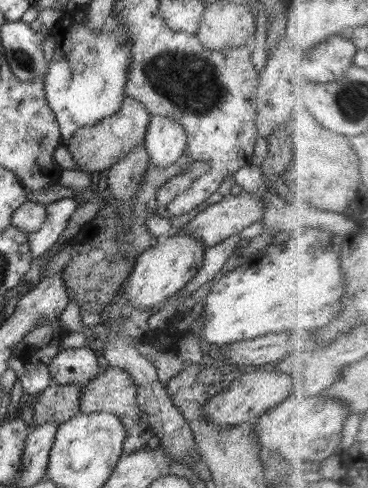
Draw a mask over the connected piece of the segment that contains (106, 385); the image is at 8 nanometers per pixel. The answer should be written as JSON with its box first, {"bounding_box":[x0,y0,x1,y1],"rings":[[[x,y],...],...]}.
{"bounding_box":[79,366,155,453],"rings":[[[108,366],[108,369],[99,371],[93,379],[82,388],[79,402],[81,413],[104,412],[116,415],[126,429],[126,440],[123,442],[124,453],[136,452],[144,449],[146,443],[155,436],[147,421],[145,412],[137,405],[138,387],[133,378],[121,368]]]}

